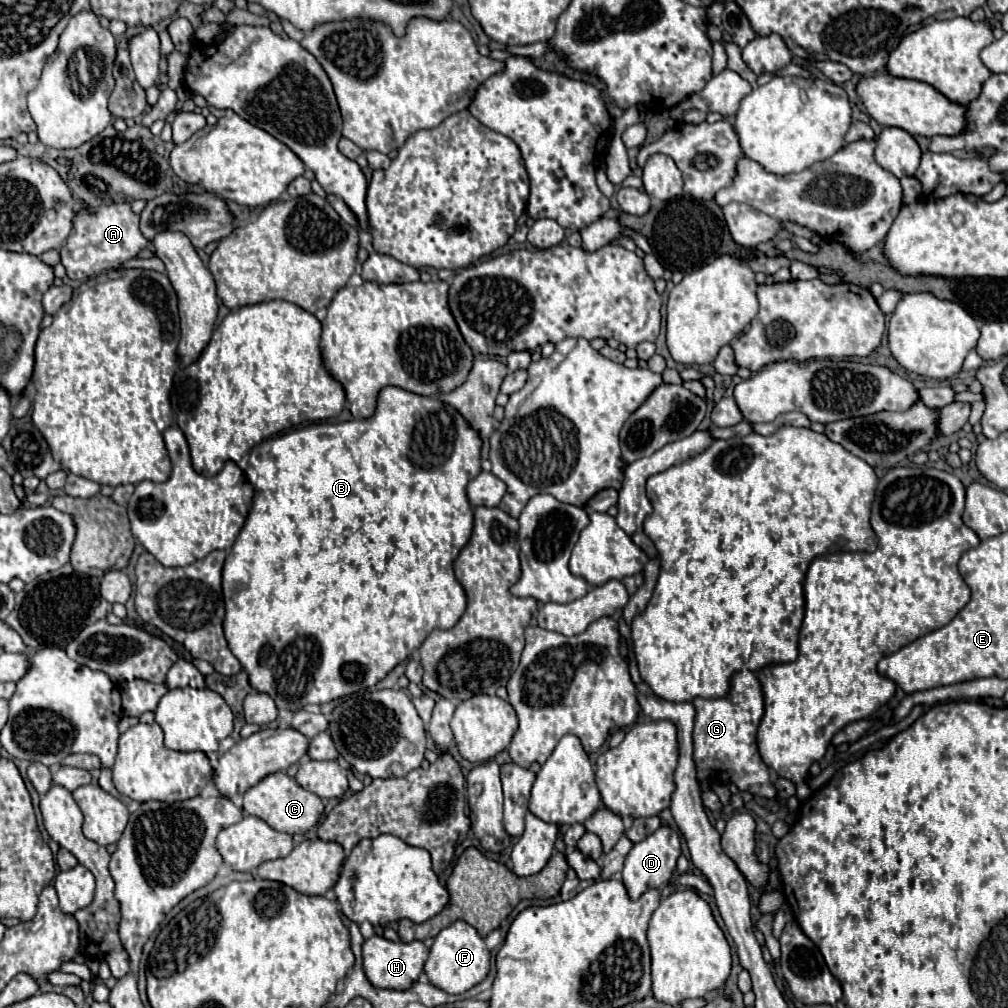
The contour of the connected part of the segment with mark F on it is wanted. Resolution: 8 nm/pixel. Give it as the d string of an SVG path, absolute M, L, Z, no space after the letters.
M455 921L435 937L429 959L425 963L425 973L433 985L439 985L439 989L447 993L465 993L489 975L489 967L491 955L483 937L469 923Z

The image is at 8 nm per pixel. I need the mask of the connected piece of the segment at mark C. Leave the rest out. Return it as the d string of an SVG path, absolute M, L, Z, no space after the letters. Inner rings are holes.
M283 771L267 775L263 781L259 781L255 787L251 787L243 795L245 813L263 819L275 831L285 831L285 833L291 833L291 835L293 833L307 833L319 821L319 817L323 813L323 807L325 807L323 801L315 793L299 787L295 783L295 779L289 777Z

